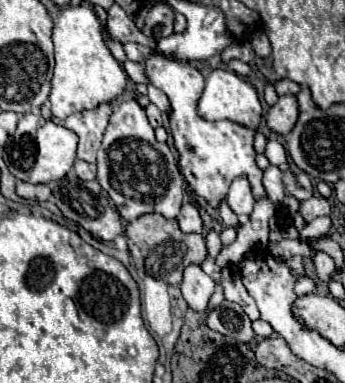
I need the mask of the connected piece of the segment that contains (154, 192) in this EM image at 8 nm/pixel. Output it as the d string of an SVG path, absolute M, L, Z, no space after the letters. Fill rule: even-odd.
M136 99L118 103L110 117L102 147L98 149L96 181L112 197L120 217L126 221L154 211L162 213L166 219L174 219L182 207L184 177L180 175L178 161L166 143L156 141L146 111Z

